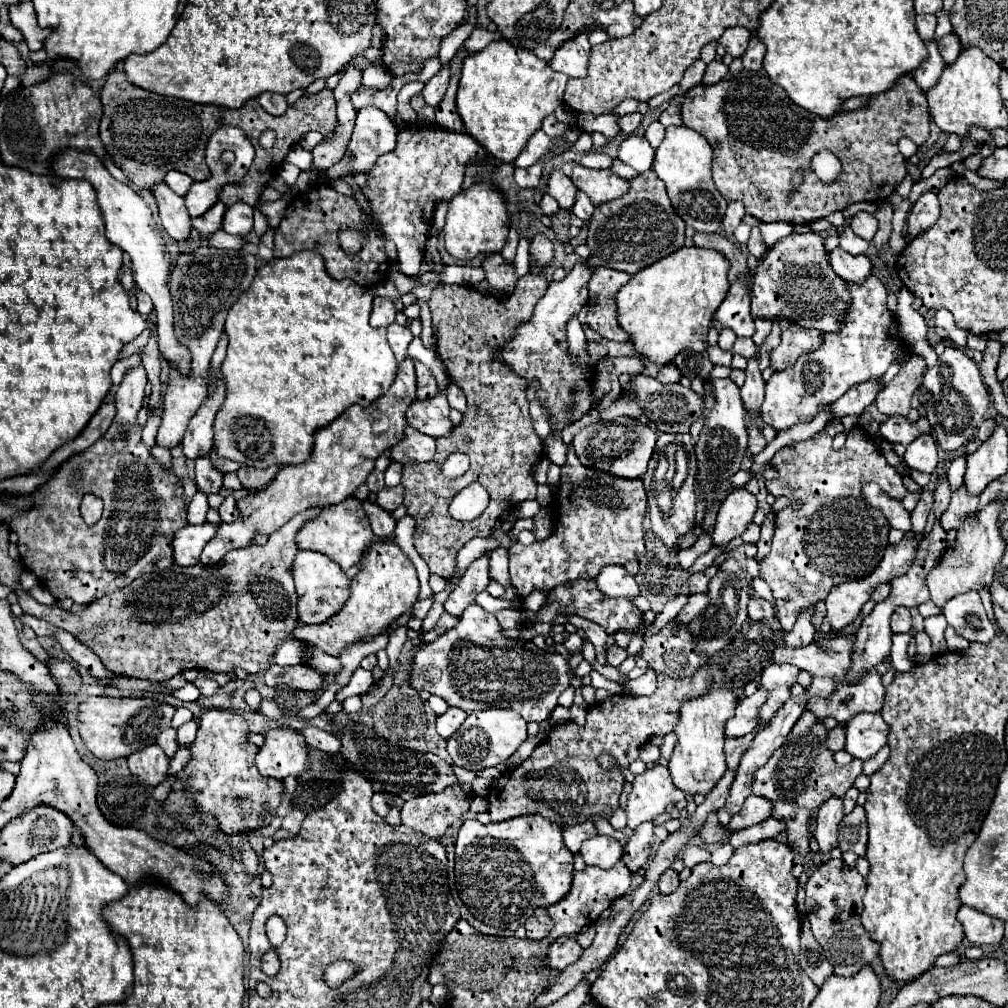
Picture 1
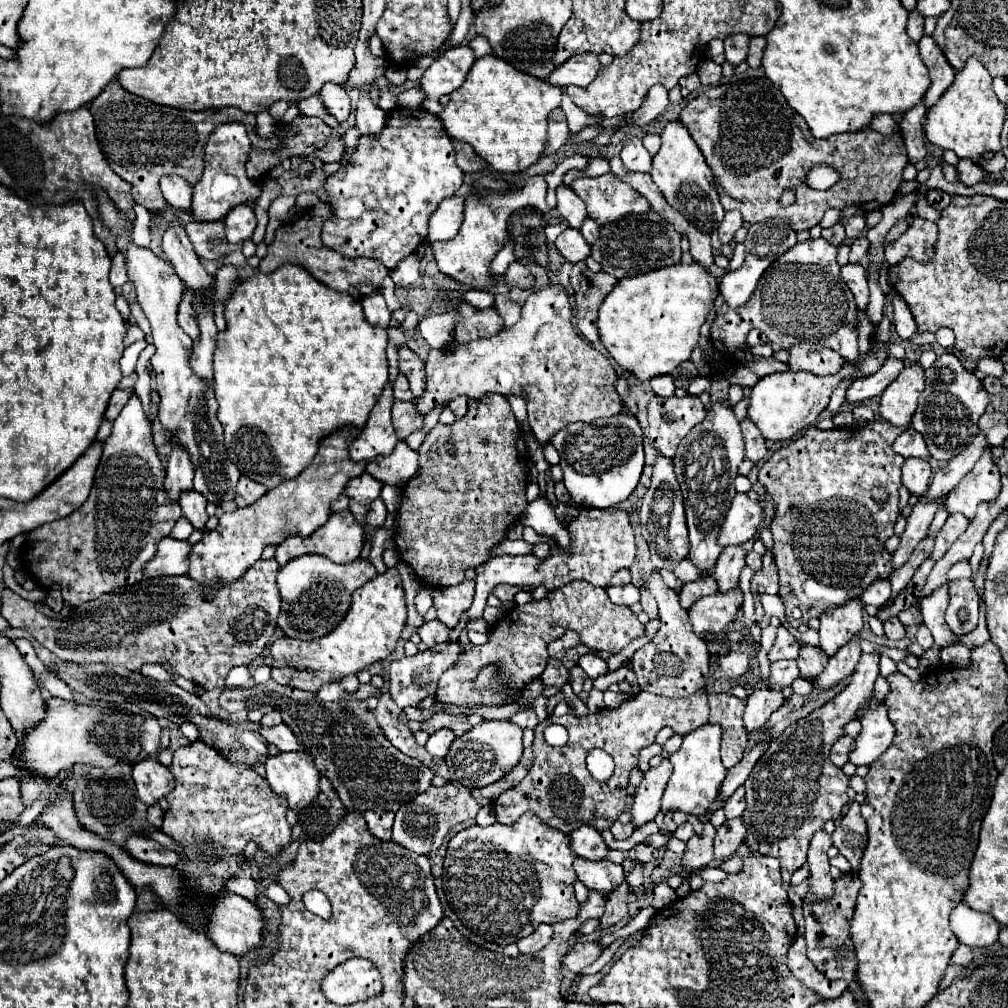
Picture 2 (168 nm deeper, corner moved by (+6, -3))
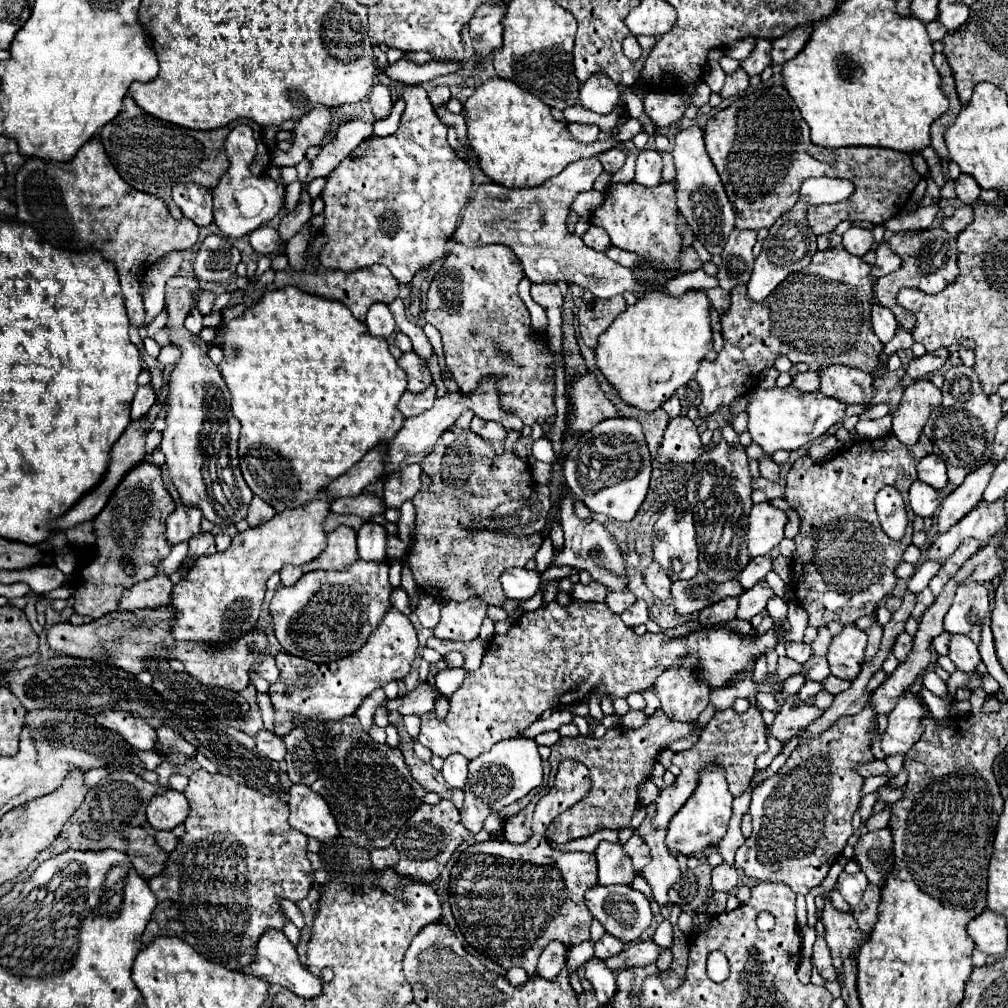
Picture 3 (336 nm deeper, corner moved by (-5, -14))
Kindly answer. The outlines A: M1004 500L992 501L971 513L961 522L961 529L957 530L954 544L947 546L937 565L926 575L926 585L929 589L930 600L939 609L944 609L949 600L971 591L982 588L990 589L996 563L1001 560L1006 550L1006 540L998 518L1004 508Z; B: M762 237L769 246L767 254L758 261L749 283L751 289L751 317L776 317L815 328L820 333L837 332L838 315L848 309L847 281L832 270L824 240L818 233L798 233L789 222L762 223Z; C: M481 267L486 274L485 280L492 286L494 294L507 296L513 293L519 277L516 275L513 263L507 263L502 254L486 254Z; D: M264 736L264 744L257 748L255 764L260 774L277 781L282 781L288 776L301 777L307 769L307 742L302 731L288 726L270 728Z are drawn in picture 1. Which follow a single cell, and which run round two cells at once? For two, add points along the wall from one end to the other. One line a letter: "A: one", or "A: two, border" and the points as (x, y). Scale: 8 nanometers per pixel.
A: one
B: two, border (792, 230), (781, 238), (769, 247)
C: one
D: one

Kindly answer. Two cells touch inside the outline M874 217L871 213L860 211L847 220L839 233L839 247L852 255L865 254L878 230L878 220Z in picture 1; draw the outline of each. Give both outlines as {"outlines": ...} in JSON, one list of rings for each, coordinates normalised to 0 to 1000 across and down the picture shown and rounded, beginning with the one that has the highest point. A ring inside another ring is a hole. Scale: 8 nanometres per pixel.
{"outlines":[[[[851,210],[844,217],[840,218],[843,226],[849,234],[853,234],[860,240],[866,239],[867,233],[871,228],[871,218],[864,211]]],[[[841,221],[835,225],[835,228],[832,231],[832,236],[832,245],[835,246],[835,248],[838,248],[839,251],[845,253],[858,252],[859,247],[863,244],[863,240],[860,240],[853,236],[853,234],[847,232]]]]}

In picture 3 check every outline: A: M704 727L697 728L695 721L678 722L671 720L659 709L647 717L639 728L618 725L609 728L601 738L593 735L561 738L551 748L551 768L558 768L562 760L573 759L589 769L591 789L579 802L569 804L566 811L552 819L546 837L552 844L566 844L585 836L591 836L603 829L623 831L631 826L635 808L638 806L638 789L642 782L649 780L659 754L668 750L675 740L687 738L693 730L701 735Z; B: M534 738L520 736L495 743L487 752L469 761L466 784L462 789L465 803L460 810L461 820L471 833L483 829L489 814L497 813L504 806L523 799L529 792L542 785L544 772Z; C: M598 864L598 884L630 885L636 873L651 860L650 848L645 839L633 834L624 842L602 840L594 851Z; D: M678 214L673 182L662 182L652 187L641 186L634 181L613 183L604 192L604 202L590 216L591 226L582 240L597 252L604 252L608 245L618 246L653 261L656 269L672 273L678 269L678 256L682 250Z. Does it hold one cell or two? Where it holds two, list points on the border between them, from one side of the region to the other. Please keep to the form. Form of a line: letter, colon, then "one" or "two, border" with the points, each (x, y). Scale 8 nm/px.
A: one
B: one
C: two, border (622, 842), (622, 850), (630, 860), (635, 873)
D: two, border (591, 225), (598, 225), (608, 236), (610, 244)

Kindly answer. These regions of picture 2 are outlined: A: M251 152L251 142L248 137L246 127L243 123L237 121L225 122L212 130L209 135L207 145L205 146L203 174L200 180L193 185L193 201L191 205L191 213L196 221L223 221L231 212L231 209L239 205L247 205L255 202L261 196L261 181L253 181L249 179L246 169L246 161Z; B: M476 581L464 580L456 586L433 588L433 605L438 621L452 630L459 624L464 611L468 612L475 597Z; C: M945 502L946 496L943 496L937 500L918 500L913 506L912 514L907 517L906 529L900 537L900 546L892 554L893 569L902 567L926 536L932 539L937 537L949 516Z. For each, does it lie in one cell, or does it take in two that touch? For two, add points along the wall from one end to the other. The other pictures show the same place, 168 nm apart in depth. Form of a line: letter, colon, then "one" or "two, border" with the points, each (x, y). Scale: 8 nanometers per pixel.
A: one
B: one
C: two, border (944, 505), (936, 511), (928, 527), (927, 535)

